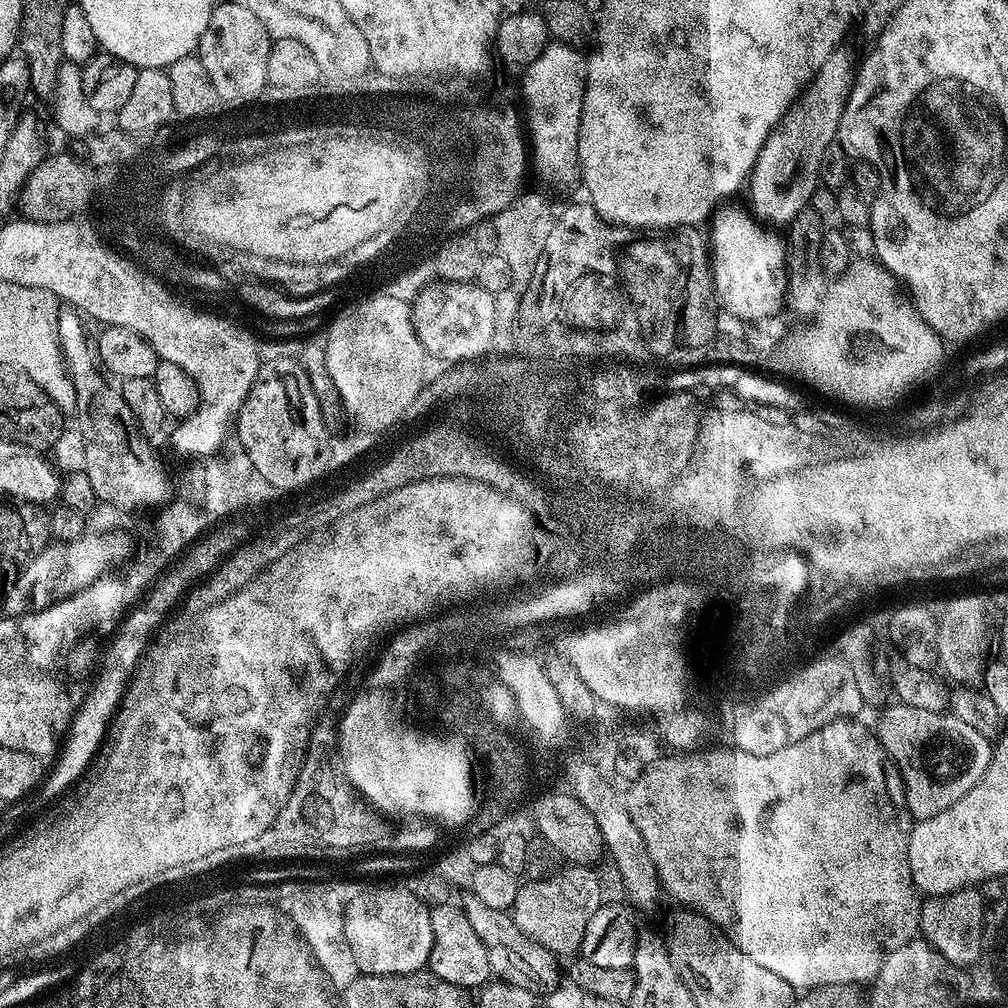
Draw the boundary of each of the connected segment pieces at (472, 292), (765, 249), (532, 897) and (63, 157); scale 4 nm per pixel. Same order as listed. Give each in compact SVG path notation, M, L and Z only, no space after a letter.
M437 282L420 290L414 306L414 326L417 327L418 338L424 348L430 348L437 356L465 357L490 349L489 337L498 333L496 326L496 300L491 292L481 288L479 284L450 284Z
M723 207L710 222L712 287L719 307L740 322L745 317L775 317L779 301L786 298L788 288L785 241L766 236L765 229L743 207L728 207Z
M564 866L553 876L521 883L518 898L514 898L514 906L510 910L510 915L518 926L518 930L522 930L526 938L538 942L538 946L550 950L557 958L575 957L582 946L586 925L590 923L590 918L594 918L594 914L600 909L602 903L600 880L592 871L593 869L588 866Z
M68 152L43 157L20 191L18 206L21 211L24 210L23 215L27 219L53 224L79 217L79 212L87 210L88 203L94 200L93 170L81 160Z

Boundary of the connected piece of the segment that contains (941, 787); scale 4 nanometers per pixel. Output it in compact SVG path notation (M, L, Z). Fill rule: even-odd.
M892 702L877 718L874 736L883 755L900 771L900 783L906 786L906 809L917 822L934 818L934 814L942 814L942 810L954 806L954 802L958 802L958 798L962 798L962 794L966 794L966 790L970 790L980 781L982 774L986 774L986 766L992 757L993 741L966 726L966 722L961 722L957 716L947 711L918 710L899 702Z

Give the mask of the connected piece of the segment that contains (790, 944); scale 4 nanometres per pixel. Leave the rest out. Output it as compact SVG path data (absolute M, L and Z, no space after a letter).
M838 719L830 722L826 726L822 726L818 730L814 730L809 737L802 738L792 745L784 745L780 750L774 751L774 754L763 755L758 757L753 754L735 752L734 750L726 750L719 748L717 756L696 756L690 762L666 762L665 765L649 776L645 780L640 780L638 790L633 797L632 813L638 818L640 827L642 828L642 842L646 842L646 850L650 854L650 862L654 862L656 867L656 879L659 887L664 888L677 900L677 905L683 906L685 909L701 912L710 923L720 928L726 935L728 940L734 942L734 946L738 946L738 950L742 950L742 954L747 954L749 958L754 958L754 962L758 962L758 966L766 966L766 970L770 970L770 974L778 974L778 978L782 978L790 985L793 990L807 990L817 988L823 984L851 984L860 986L860 983L870 982L878 974L878 970L882 966L884 959L894 950L898 950L898 946L906 946L906 942L917 939L920 930L920 905L921 897L916 891L914 882L910 878L910 866L908 865L908 837L903 836L898 830L895 822L896 812L890 806L890 800L886 794L884 782L884 766L885 761L882 759L881 749L878 747L877 741L873 739L868 732L855 719Z

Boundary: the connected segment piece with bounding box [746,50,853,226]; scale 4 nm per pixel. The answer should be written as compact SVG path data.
M837 50L830 54L830 58L822 64L822 70L812 79L802 95L792 103L788 113L778 122L778 126L774 126L762 150L758 150L756 164L752 167L752 174L746 185L749 204L747 207L751 215L765 225L787 226L791 224L797 214L809 207L812 195L818 189L822 154L826 146L837 143L842 110L848 101L848 91L852 89L852 65L850 66L842 53L843 51Z

